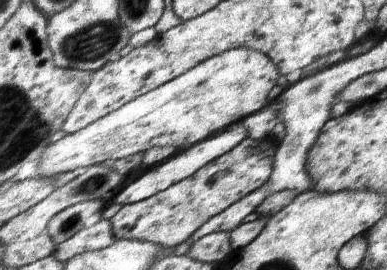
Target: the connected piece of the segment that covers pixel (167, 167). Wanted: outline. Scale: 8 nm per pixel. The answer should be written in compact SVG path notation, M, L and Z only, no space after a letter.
M234 124L228 129L221 131L220 134L214 135L212 138L205 139L204 142L198 142L196 145L179 151L167 159L166 162L159 163L154 167L150 167L148 171L144 171L140 177L132 179L118 192L117 198L112 200L112 203L118 205L128 206L134 202L141 202L143 199L152 198L153 195L161 191L168 190L170 186L175 183L181 182L184 178L189 178L195 171L201 169L213 162L216 158L220 158L223 153L228 153L233 147L236 147L239 142L244 141L248 137L248 129L242 124Z

